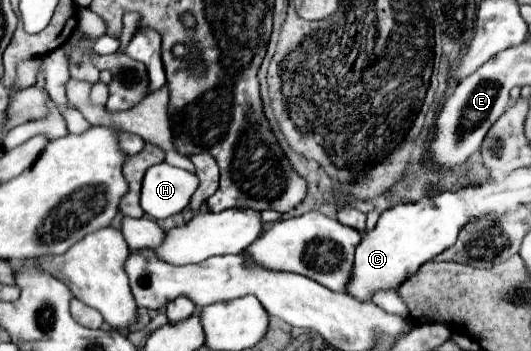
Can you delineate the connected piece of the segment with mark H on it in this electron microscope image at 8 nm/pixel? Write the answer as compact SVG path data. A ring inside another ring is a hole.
M169 163L153 165L143 179L141 207L153 219L167 219L189 205L197 185L195 173L171 167Z

